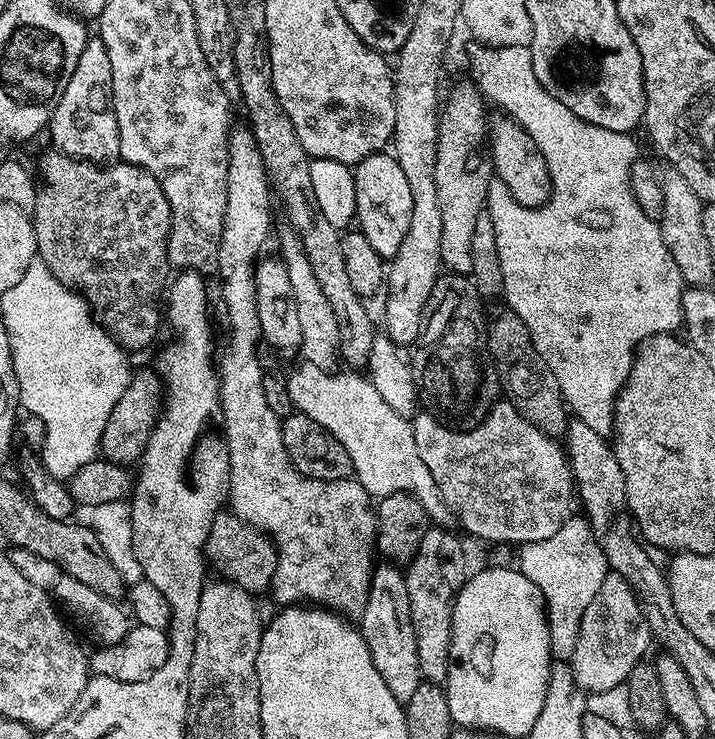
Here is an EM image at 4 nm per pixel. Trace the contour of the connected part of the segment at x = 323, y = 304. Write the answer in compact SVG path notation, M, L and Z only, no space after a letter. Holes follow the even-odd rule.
M284 226L280 232L279 259L286 266L286 274L290 278L290 286L294 286L294 303L298 309L298 322L302 329L302 342L299 351L304 351L303 359L309 364L318 366L318 370L332 372L341 363L340 335L338 320L334 318L334 306L330 306L317 275L310 266L310 258L306 258L306 250L291 227ZM336 364L336 365L335 365Z

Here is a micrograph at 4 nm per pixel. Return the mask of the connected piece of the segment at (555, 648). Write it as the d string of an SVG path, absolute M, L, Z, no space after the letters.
M587 519L578 520L564 524L562 530L551 538L521 544L518 548L518 571L530 578L544 595L553 661L571 661L578 646L582 614L586 614L586 606L594 602L594 594L598 594L610 571L596 532L588 525Z

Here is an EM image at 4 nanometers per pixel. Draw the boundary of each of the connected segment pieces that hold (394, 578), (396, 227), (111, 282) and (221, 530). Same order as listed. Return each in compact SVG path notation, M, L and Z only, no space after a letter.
M377 567L372 573L372 586L366 600L366 610L358 618L358 627L378 674L386 681L390 694L401 702L408 701L418 689L422 677L418 666L418 642L410 618L410 598L404 581L405 573L399 567Z
M387 151L367 156L354 168L354 190L356 191L356 218L359 232L374 246L384 261L391 261L398 254L406 230L410 230L410 214L414 210L414 198L406 183L406 173L398 166L395 155Z
M48 150L48 153L45 154L44 157L40 160L40 172L39 175L42 177L44 175L44 180L48 183L48 188L41 187L39 189L38 195L36 197L36 211L31 213L32 217L32 225L34 226L34 234L36 235L36 254L38 259L41 260L50 270L50 274L54 278L58 278L58 282L62 282L65 284L67 288L73 288L75 292L79 292L81 296L84 297L85 300L88 301L89 304L92 305L92 311L98 321L98 323L103 326L105 330L108 331L110 335L112 335L112 339L116 341L117 344L120 345L121 348L124 349L125 352L129 354L135 354L135 352L140 352L143 348L148 348L152 344L152 339L156 336L156 331L160 328L160 318L162 322L162 312L155 308L154 305L148 304L152 299L155 298L156 295L163 293L165 291L166 285L169 283L170 275L168 276L168 272L170 273L170 265L168 263L168 239L170 238L170 230L172 229L172 211L170 210L170 202L166 202L166 194L162 194L162 186L158 182L158 178L154 178L154 174L150 174L146 170L142 170L138 166L134 166L133 164L125 164L123 162L117 162L111 166L97 166L92 164L89 160L74 160L71 156L67 156L64 152L58 152L55 150Z
M221 510L210 526L208 541L204 544L204 555L217 568L219 575L235 582L242 590L253 594L267 593L272 587L274 570L278 566L278 554L271 536L251 528L245 520L236 517L231 510Z

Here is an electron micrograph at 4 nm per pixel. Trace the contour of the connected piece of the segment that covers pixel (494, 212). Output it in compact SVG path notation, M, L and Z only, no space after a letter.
M477 42L470 44L468 60L472 64L480 64L480 80L478 79L480 91L493 105L496 103L501 108L497 109L505 117L515 120L522 126L522 130L526 130L526 134L530 134L530 138L534 138L534 146L538 146L542 158L546 158L552 179L550 198L540 208L527 208L519 204L510 194L508 187L500 180L493 179L492 185L488 188L486 211L494 222L494 234L498 238L498 258L502 262L502 282L504 283L503 299L508 300L507 307L510 311L518 314L518 318L522 318L522 322L526 322L526 330L530 330L532 341L542 358L542 362L546 362L546 366L550 366L554 378L558 378L558 386L562 390L564 403L570 409L571 415L575 419L586 422L586 426L598 430L600 436L607 437L614 428L616 398L623 390L625 382L628 381L632 362L636 358L640 345L652 336L675 333L677 331L675 328L679 329L683 325L682 294L686 287L684 279L678 270L678 265L674 263L674 258L670 258L670 250L666 250L666 246L662 242L659 223L651 220L644 213L632 193L632 166L638 159L636 144L631 140L633 137L627 132L602 130L602 126L594 126L590 122L578 118L578 114L574 114L574 110L566 110L566 106L562 106L562 102L558 102L558 98L554 98L554 94L547 92L542 86L542 82L538 82L538 74L534 74L531 47L502 46L501 48L491 48L489 45Z

